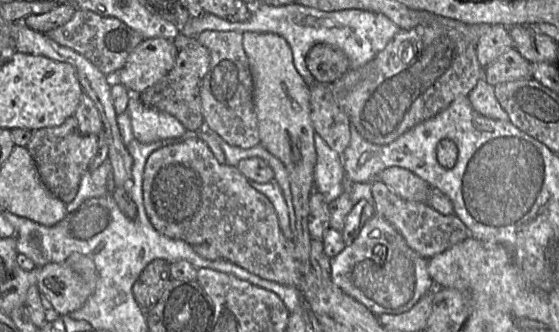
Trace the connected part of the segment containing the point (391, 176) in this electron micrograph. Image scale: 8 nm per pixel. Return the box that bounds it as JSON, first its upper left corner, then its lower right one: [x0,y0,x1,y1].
[378,166,433,203]

